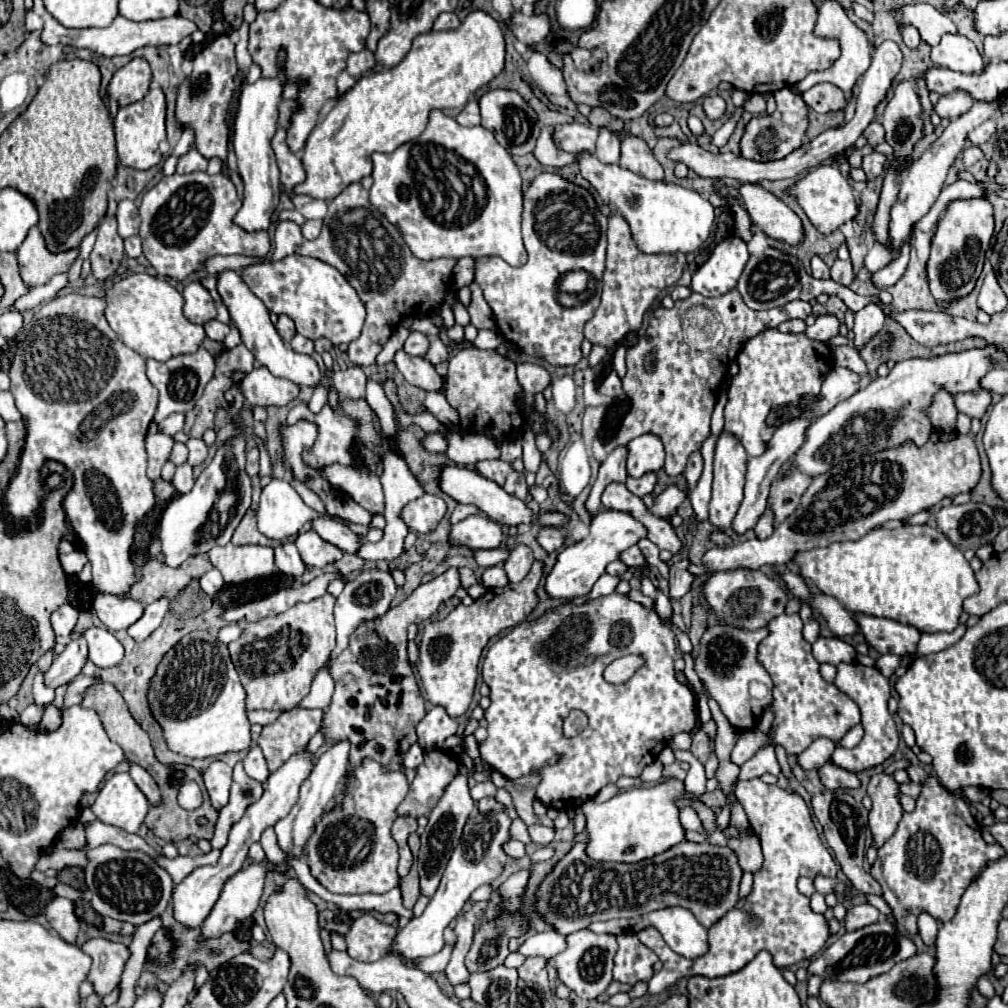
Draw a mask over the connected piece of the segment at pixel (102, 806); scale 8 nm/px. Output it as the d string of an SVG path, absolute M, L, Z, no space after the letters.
M114 774L108 778L98 792L92 810L98 820L118 826L126 832L138 832L146 814L148 814L148 800L140 792L140 788L132 782L130 774Z

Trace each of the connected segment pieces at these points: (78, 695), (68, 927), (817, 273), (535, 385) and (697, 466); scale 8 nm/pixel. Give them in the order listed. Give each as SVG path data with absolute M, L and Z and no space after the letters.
M78 674L66 688L66 694L64 694L64 708L68 706L74 706L74 704L80 704L82 702L82 694L86 692L88 686L92 686L94 682L98 682L94 676L86 676L86 674Z
M54 898L46 906L46 920L66 942L74 944L74 940L78 936L80 922L74 914L74 904L68 898Z
M820 256L812 258L812 276L814 278L830 278L830 268L824 264Z
M524 362L524 364L518 364L516 370L518 370L518 382L524 388L524 392L530 392L530 394L544 392L544 388L552 382L550 374L538 364Z
M696 450L696 452L688 458L688 466L686 466L686 470L684 470L688 486L696 486L700 474L702 474L702 468L704 468L704 460L702 460L700 450Z

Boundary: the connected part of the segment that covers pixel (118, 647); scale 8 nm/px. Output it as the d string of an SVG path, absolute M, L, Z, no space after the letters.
M88 628L84 632L84 638L88 640L90 648L90 660L100 668L112 668L118 666L124 658L124 646L120 640L108 632L106 628Z

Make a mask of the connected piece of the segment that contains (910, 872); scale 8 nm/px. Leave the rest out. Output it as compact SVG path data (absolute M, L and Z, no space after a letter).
M928 776L920 788L914 812L902 812L896 834L878 850L878 860L870 868L870 874L880 882L884 900L898 922L908 910L914 914L926 910L936 920L946 922L956 914L962 894L986 864L1002 858L1006 852L1002 846L988 846L982 840L980 826L964 798L954 796L934 776Z

